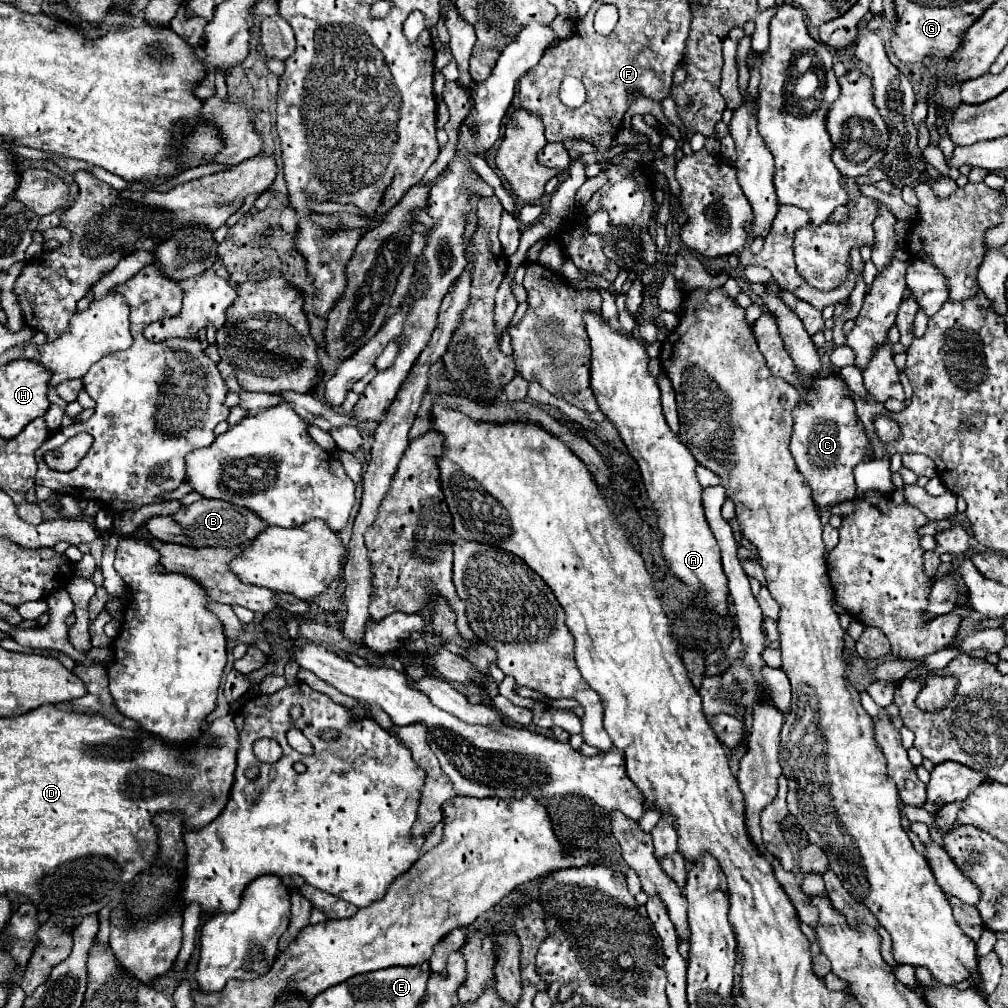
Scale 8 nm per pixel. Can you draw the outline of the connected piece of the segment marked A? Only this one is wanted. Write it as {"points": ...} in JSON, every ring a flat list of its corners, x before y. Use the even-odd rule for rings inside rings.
{"points":[[587,312,585,328,591,340,591,388,597,398,599,410,607,414,607,418,617,426,623,442,637,458,647,494,659,512,659,528,663,532,663,556,667,558,671,570,677,578,681,578,693,590,709,592,709,606,719,614,727,616,727,576,721,568,719,546,715,542,713,532,709,530,709,522,703,514,703,498,701,484,697,482,695,466,697,460,687,450,685,444,679,442,677,436,671,434,671,428,665,422,661,410,661,392,657,382,647,370,647,350,633,336,627,338,613,330,609,322,601,316]]}

